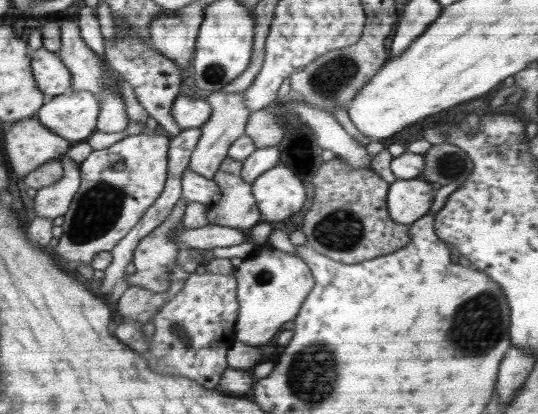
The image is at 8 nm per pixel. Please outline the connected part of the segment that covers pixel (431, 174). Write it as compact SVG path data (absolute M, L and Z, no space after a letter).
M447 142L441 145L433 145L425 152L424 157L424 173L419 175L423 181L428 183L438 183L445 186L450 183L462 184L469 181L473 171L473 161L469 154L462 149L456 148L456 145L449 145Z

